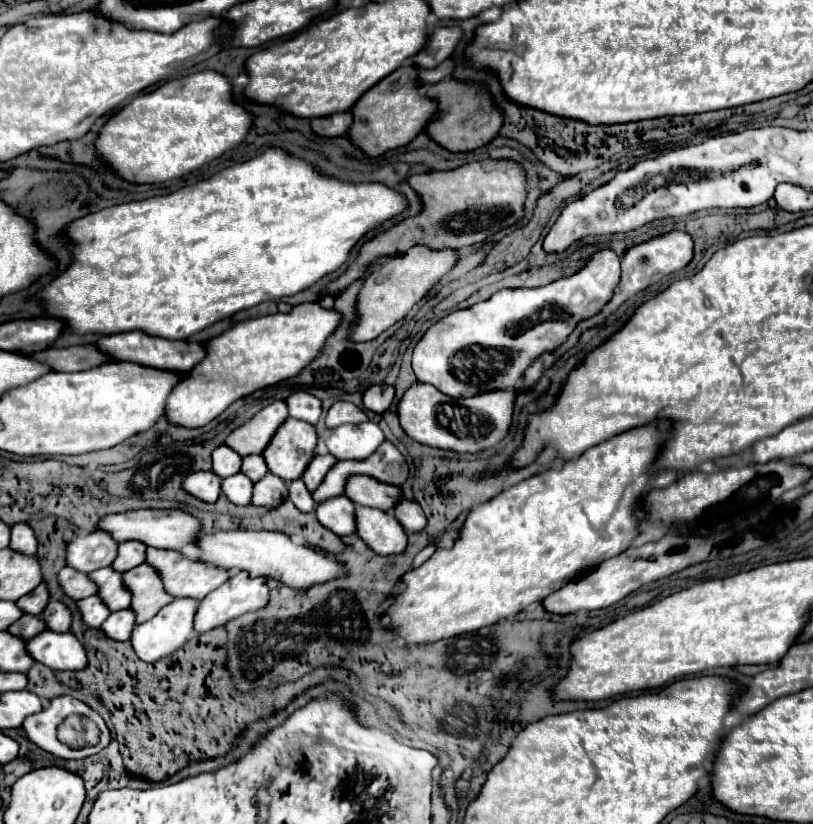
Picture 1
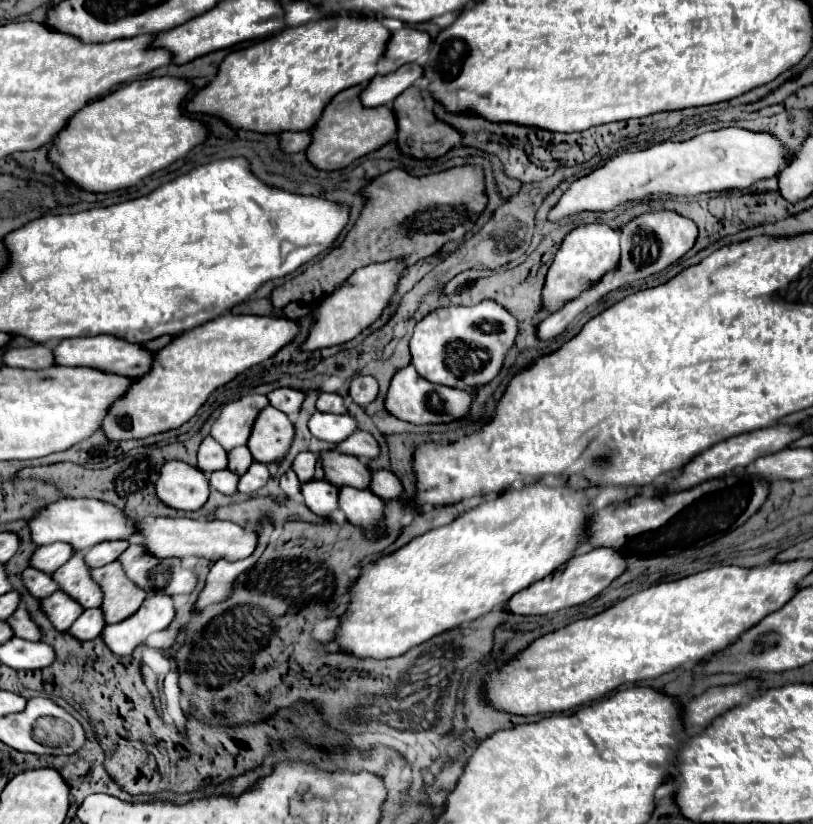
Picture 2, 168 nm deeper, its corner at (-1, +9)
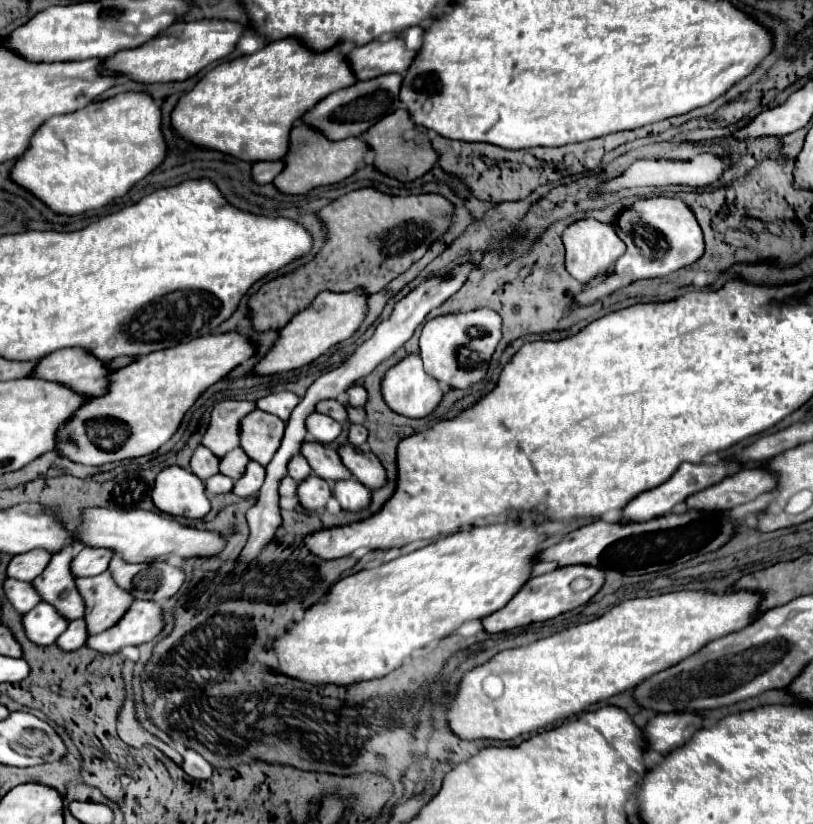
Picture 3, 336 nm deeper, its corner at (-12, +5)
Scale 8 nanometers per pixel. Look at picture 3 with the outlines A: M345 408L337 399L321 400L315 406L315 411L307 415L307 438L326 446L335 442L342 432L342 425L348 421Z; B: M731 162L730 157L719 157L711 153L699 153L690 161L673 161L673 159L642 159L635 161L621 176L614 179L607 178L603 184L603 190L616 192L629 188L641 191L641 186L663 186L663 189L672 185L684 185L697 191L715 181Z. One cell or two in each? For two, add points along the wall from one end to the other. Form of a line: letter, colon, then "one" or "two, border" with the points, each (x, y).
A: two, border (315, 411), (324, 413), (342, 424)
B: one

